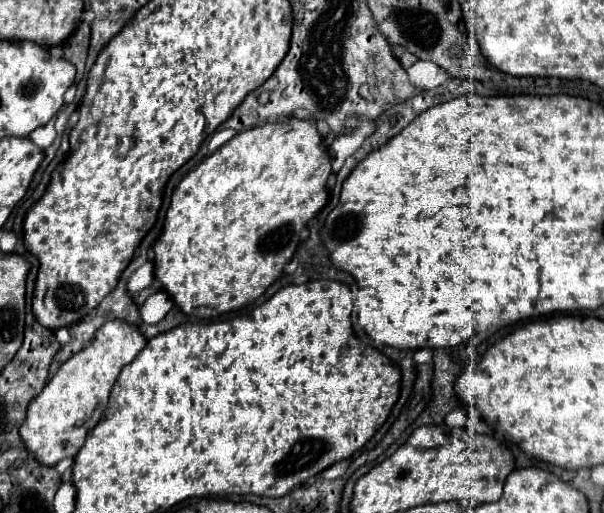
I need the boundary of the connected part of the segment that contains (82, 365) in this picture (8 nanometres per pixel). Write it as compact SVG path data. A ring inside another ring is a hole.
M107 321L95 335L95 341L73 355L61 369L53 375L47 387L31 401L27 419L21 425L21 437L25 447L43 465L57 465L61 459L73 459L85 437L99 423L103 411L107 409L109 393L125 365L129 365L139 351L147 345L145 335L129 325L127 321Z

